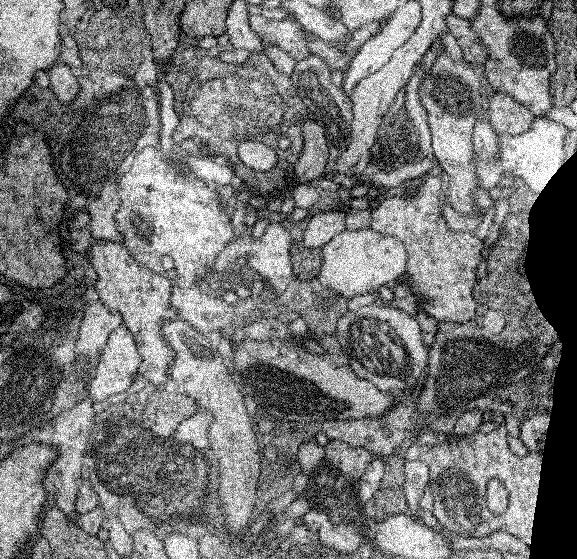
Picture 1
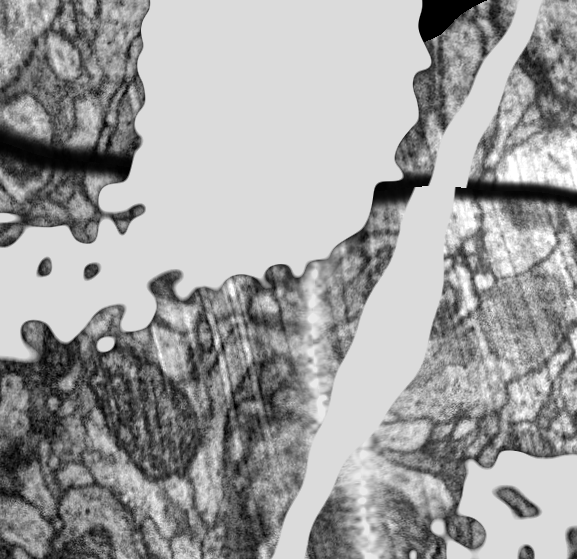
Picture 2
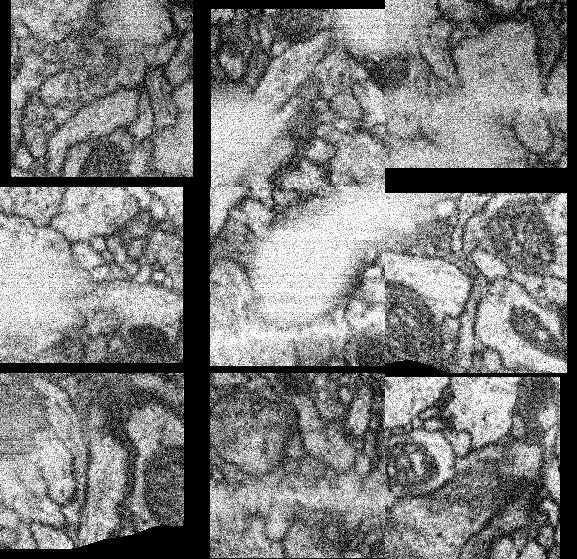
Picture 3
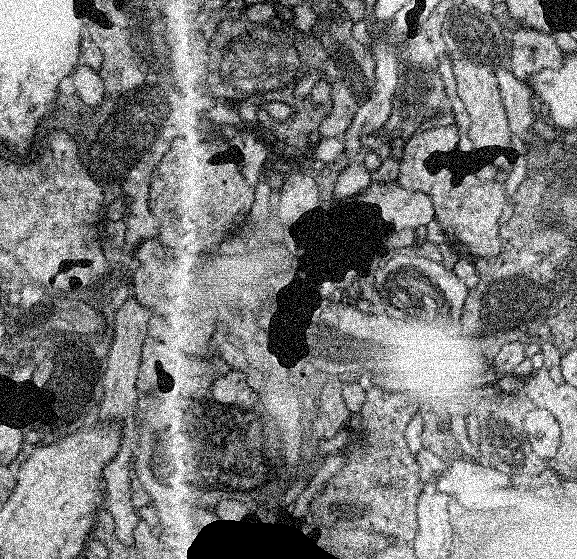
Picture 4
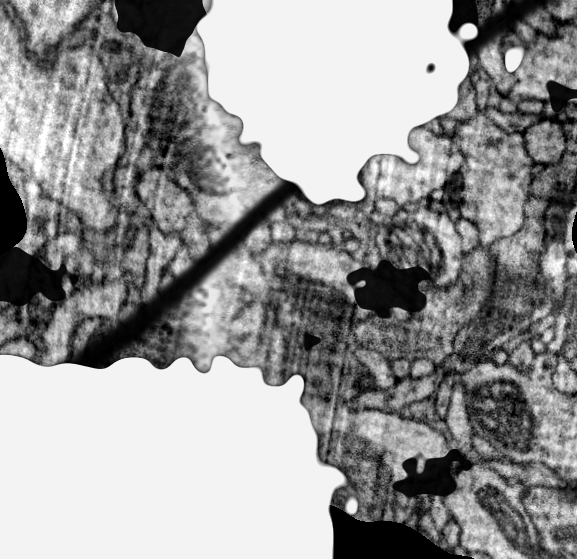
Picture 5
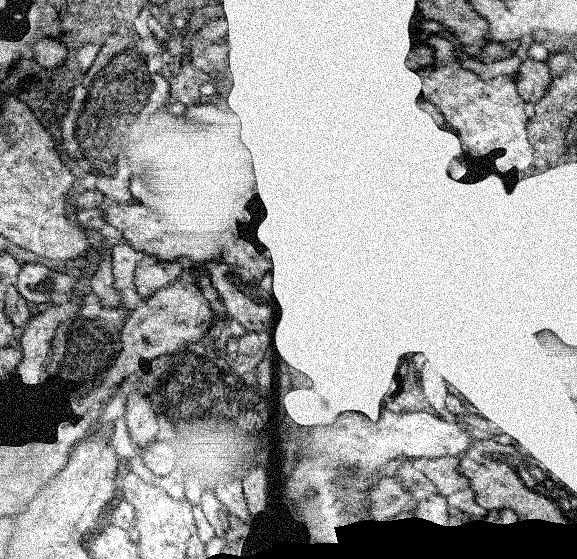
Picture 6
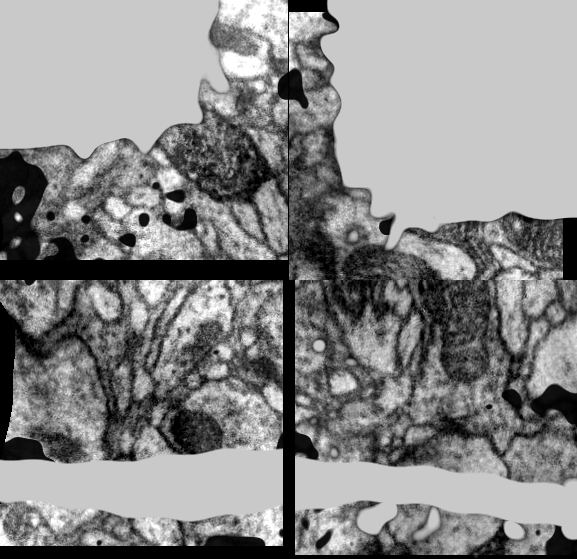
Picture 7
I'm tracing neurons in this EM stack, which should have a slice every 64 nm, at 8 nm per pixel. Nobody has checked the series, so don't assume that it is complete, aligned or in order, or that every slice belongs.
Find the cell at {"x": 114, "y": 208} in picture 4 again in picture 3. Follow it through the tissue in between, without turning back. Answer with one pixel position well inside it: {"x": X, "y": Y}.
{"x": 106, "y": 13}

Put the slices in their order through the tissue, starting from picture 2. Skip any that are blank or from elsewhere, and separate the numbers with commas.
2, 7, 3, 5, 6, 1, 4

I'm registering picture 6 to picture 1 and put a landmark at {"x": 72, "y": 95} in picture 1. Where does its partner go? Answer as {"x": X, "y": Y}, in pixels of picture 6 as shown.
{"x": 67, "y": 73}

